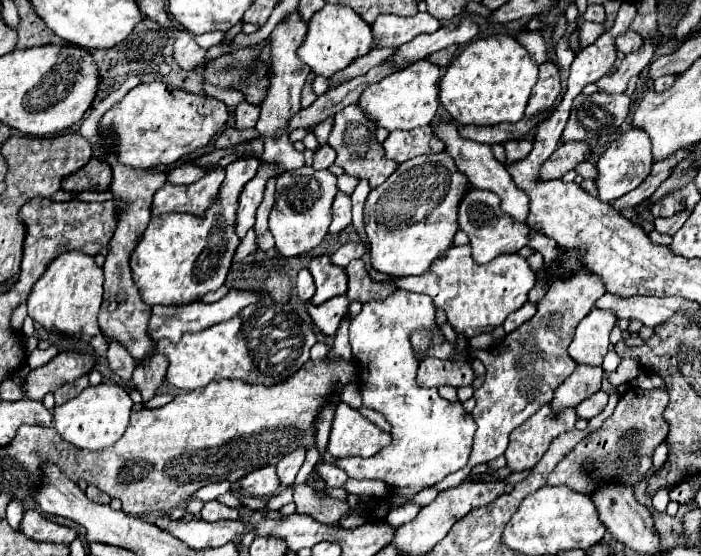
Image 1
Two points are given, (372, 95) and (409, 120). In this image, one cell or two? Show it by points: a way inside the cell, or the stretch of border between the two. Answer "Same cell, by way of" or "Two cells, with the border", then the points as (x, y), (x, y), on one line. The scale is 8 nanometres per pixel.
Same cell, by way of (398, 99)

